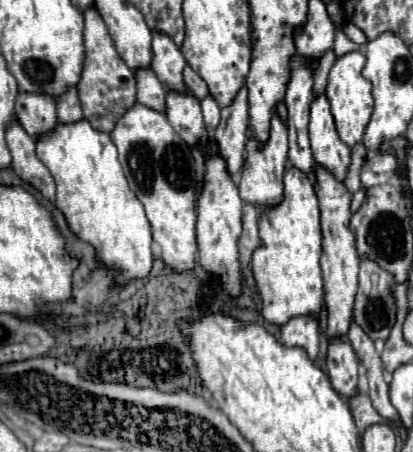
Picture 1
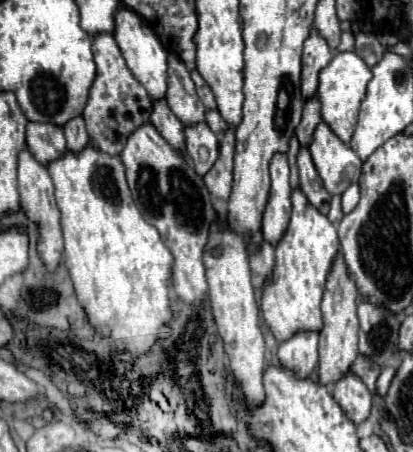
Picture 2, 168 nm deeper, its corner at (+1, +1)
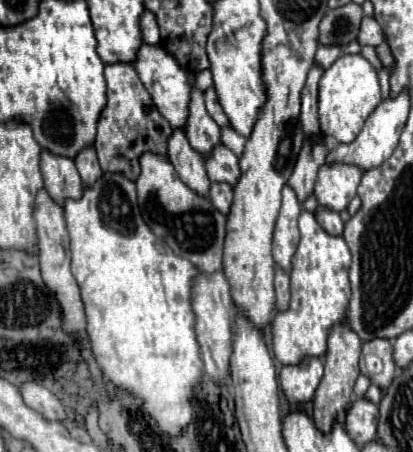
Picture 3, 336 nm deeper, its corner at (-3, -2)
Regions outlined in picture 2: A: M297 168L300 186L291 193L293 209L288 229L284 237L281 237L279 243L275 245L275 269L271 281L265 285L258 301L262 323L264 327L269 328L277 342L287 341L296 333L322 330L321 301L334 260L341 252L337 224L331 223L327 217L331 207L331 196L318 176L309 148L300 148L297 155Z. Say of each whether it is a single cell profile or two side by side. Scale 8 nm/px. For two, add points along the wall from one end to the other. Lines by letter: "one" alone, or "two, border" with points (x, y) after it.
A: two, border (299, 188), (305, 198), (326, 216)

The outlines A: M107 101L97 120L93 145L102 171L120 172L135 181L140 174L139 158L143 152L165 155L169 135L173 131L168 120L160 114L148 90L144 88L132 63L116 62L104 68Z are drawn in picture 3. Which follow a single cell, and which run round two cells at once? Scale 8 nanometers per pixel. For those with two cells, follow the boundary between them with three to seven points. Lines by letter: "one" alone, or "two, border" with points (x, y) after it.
A: one

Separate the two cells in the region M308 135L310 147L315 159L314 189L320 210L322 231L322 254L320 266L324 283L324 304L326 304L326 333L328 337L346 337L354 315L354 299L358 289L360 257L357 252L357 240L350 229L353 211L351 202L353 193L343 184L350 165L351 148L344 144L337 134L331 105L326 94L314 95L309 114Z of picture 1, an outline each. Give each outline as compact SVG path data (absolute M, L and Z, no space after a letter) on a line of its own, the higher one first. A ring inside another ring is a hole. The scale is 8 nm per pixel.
M326 94L314 95L309 117L308 135L315 163L329 170L339 181L344 181L350 165L351 148L337 134Z
M320 164L314 166L314 189L320 210L322 231L322 254L320 266L324 283L324 304L326 304L326 333L328 337L346 337L350 322L354 315L354 299L358 289L358 272L360 257L357 252L357 240L350 229L353 211L351 202L353 193L347 189L343 181L339 181Z

